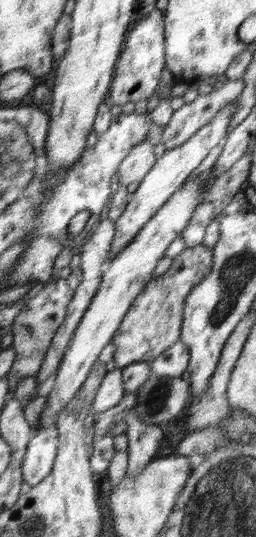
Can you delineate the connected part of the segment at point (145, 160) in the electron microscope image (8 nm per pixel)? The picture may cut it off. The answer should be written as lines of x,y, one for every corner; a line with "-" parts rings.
149,141
132,148
132,152
122,160
118,166
118,182
120,186
130,186
132,183
140,184
148,174
149,169
156,163
155,146

